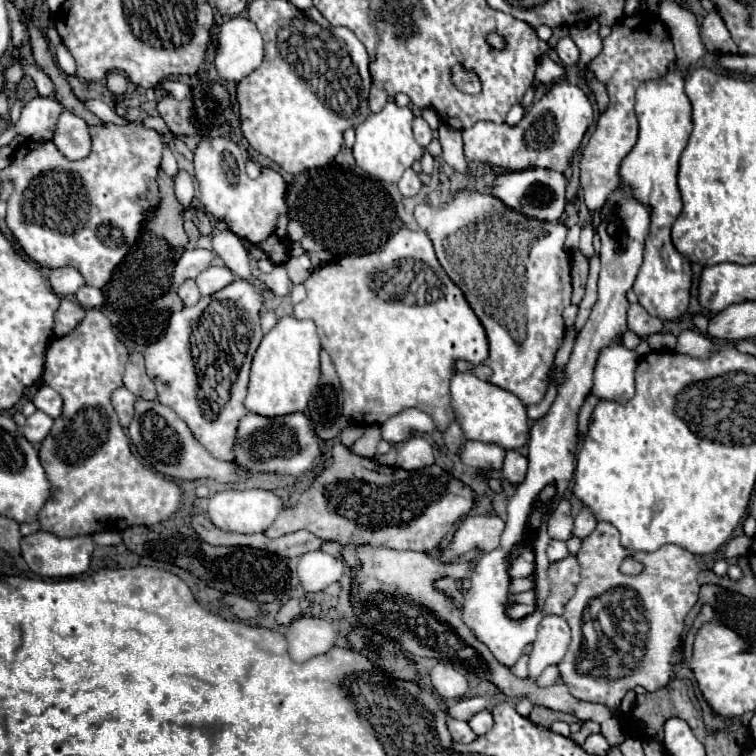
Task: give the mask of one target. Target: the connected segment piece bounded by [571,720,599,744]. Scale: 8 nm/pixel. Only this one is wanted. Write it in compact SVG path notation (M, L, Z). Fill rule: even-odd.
M587 720L587 722L583 724L583 728L581 728L577 734L571 734L571 738L575 738L575 742L577 742L577 744L583 744L583 742L585 742L583 738L587 738L589 734L595 734L595 732L599 732L599 724L597 724L597 722Z

